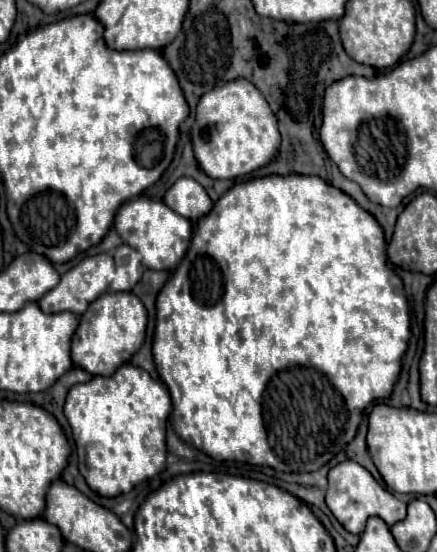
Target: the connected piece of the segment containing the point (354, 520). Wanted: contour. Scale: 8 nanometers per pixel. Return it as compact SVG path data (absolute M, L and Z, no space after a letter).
M345 460L329 470L329 488L327 488L325 500L333 516L351 534L361 534L369 516L381 516L387 522L387 526L393 526L397 520L403 520L407 514L407 504L397 500L361 464L353 460Z

